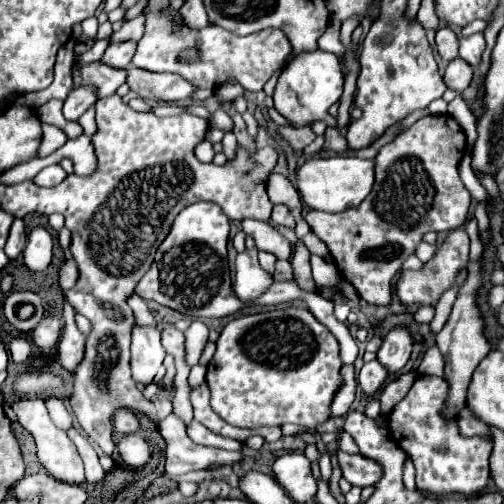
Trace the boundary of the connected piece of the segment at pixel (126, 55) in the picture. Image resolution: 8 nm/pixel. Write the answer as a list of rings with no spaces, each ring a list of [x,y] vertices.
[[[125,42],[125,44],[109,44],[101,62],[109,64],[111,68],[127,68],[131,64],[131,58],[135,54],[137,42]]]

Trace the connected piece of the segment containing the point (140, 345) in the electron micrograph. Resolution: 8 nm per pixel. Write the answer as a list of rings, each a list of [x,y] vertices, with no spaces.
[[[133,328],[131,342],[131,372],[133,380],[147,386],[153,382],[165,358],[165,350],[161,346],[159,328]]]

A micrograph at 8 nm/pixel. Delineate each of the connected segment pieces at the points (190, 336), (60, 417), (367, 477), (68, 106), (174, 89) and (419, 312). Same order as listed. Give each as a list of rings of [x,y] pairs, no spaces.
[[[193,320],[193,324],[185,330],[185,362],[189,368],[193,368],[203,352],[203,346],[207,342],[209,328],[201,320]]]
[[[49,396],[49,398],[45,400],[45,406],[47,406],[47,410],[49,410],[51,420],[53,420],[59,428],[63,428],[63,430],[69,430],[69,428],[71,428],[73,418],[71,418],[71,414],[67,412],[63,400],[59,400],[59,398],[55,398],[55,396]]]
[[[339,450],[337,458],[339,458],[343,478],[351,486],[359,486],[359,488],[373,486],[381,478],[381,466],[365,456],[359,456],[359,454],[351,456],[351,454],[345,454]]]
[[[75,88],[69,98],[63,104],[63,116],[65,120],[79,120],[79,116],[91,106],[95,104],[95,90],[93,88]]]
[[[129,68],[127,84],[139,98],[153,102],[187,100],[197,90],[177,74],[157,74],[141,68]]]
[[[419,306],[413,314],[413,320],[417,324],[429,324],[433,320],[433,314],[435,314],[435,310],[431,306]]]

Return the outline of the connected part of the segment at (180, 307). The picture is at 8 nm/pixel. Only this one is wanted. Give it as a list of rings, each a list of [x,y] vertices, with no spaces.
[[[195,202],[179,212],[175,218],[167,240],[157,248],[153,268],[137,284],[137,294],[143,300],[153,300],[157,304],[169,306],[177,312],[195,316],[195,318],[223,318],[235,314],[243,308],[243,302],[231,290],[229,266],[227,266],[227,240],[229,240],[229,218],[215,202]]]

